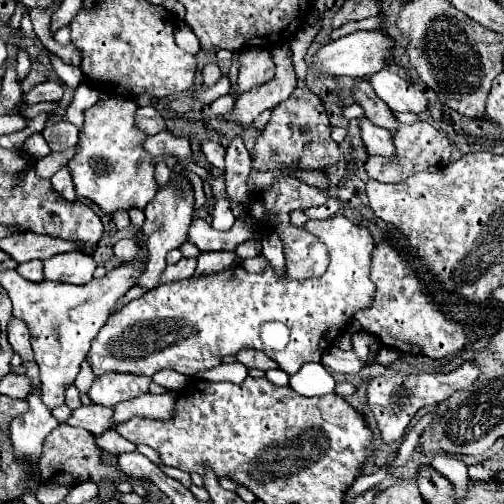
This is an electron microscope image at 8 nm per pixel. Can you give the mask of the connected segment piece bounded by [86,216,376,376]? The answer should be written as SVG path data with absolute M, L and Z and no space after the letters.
M332 216L326 220L310 220L304 228L314 236L318 236L328 246L330 266L324 276L302 282L290 280L286 276L280 280L276 278L270 266L266 266L262 274L248 274L242 266L236 266L236 274L234 268L228 268L222 272L158 286L146 292L144 296L130 300L120 312L114 312L108 318L108 324L104 324L96 340L92 340L92 348L86 356L92 372L96 376L104 372L128 372L128 374L152 376L158 370L170 368L184 376L194 376L200 370L220 366L224 356L230 354L236 356L244 348L264 350L290 376L296 374L306 362L320 362L324 350L330 348L328 344L332 344L342 330L346 330L348 318L352 318L356 310L372 304L376 286L368 278L368 270L374 240L368 228L358 226L348 218Z

